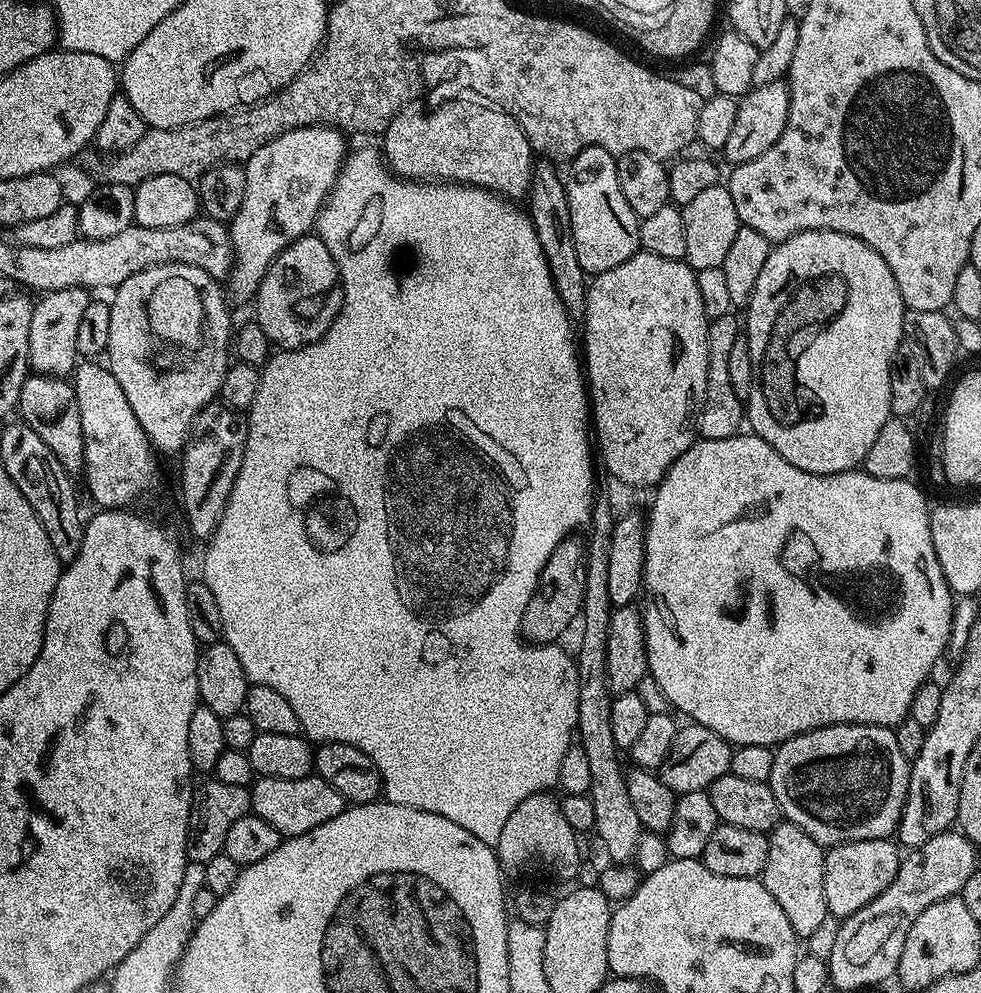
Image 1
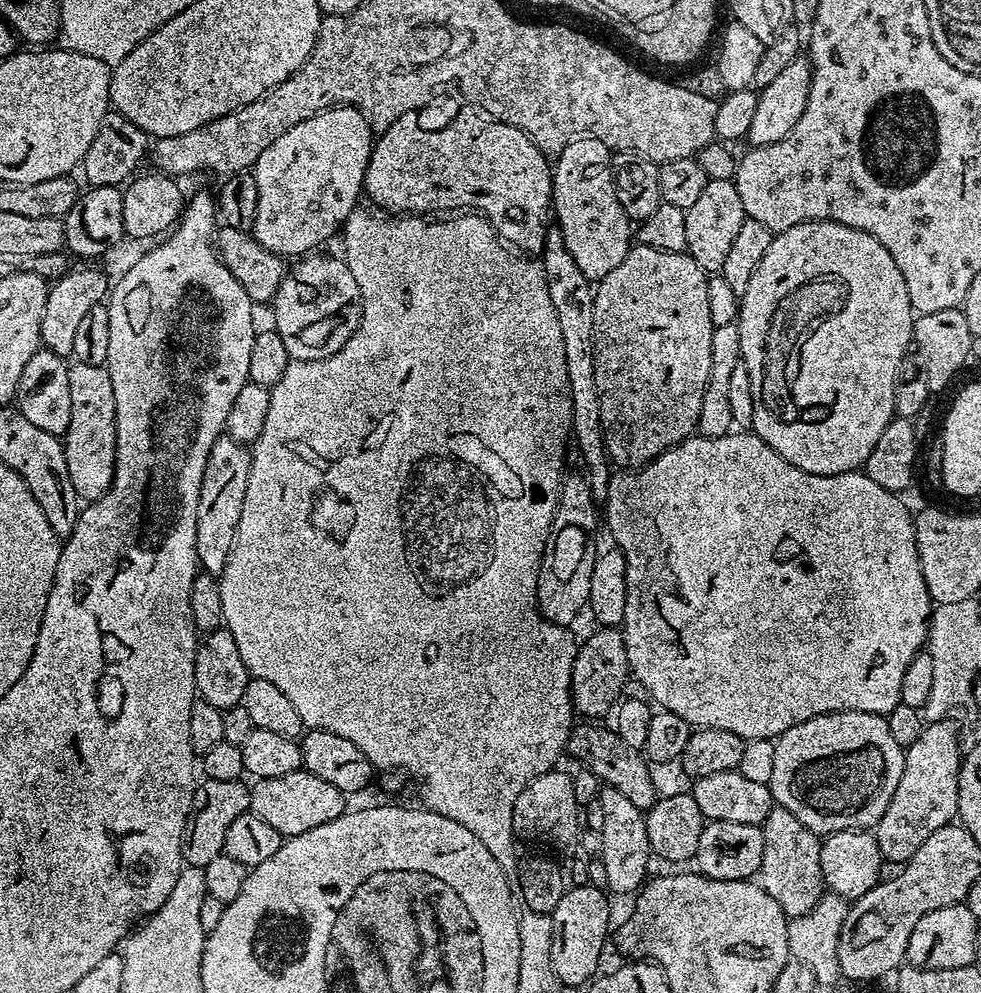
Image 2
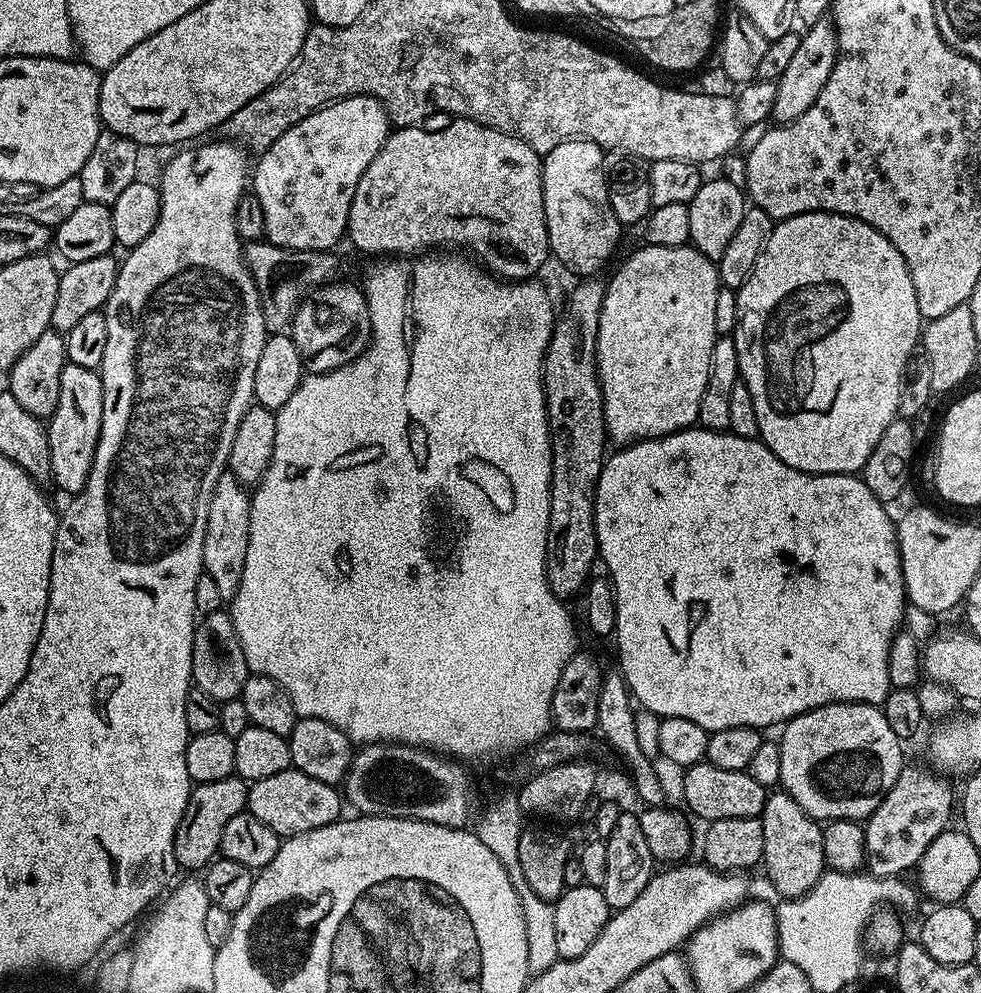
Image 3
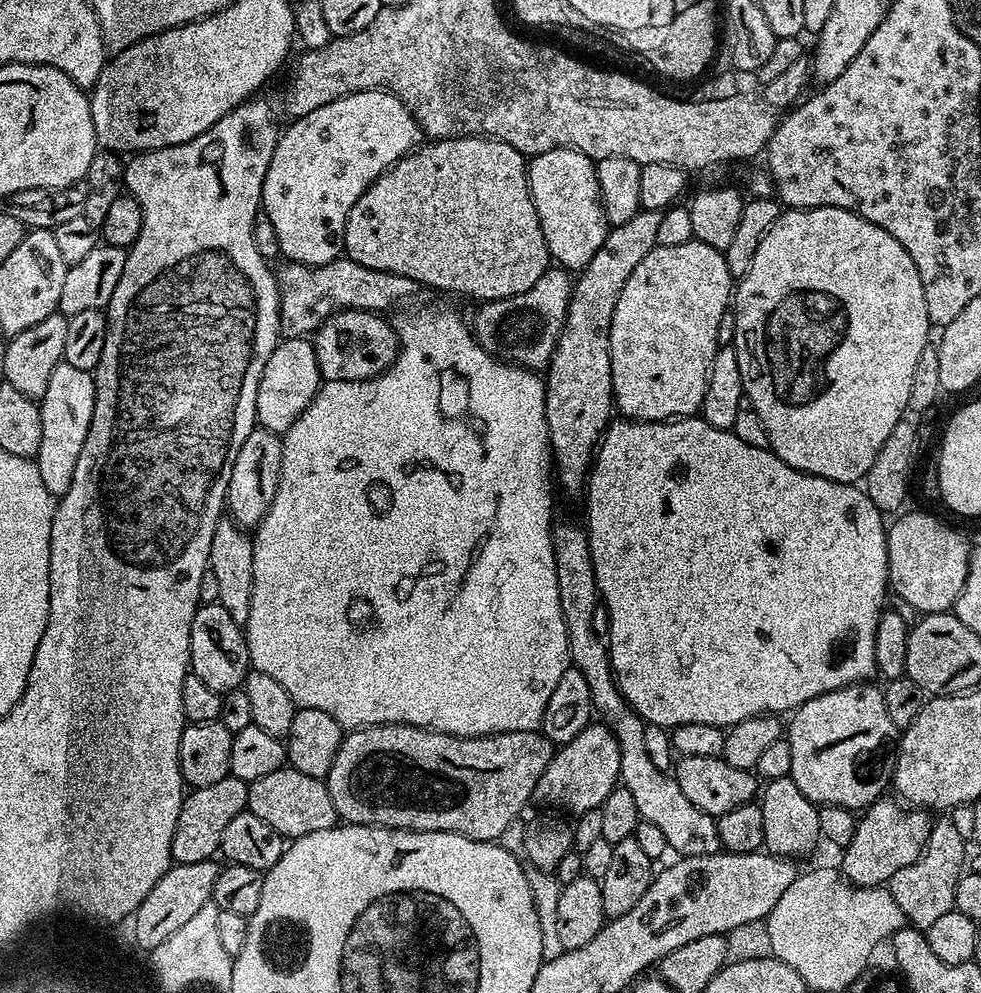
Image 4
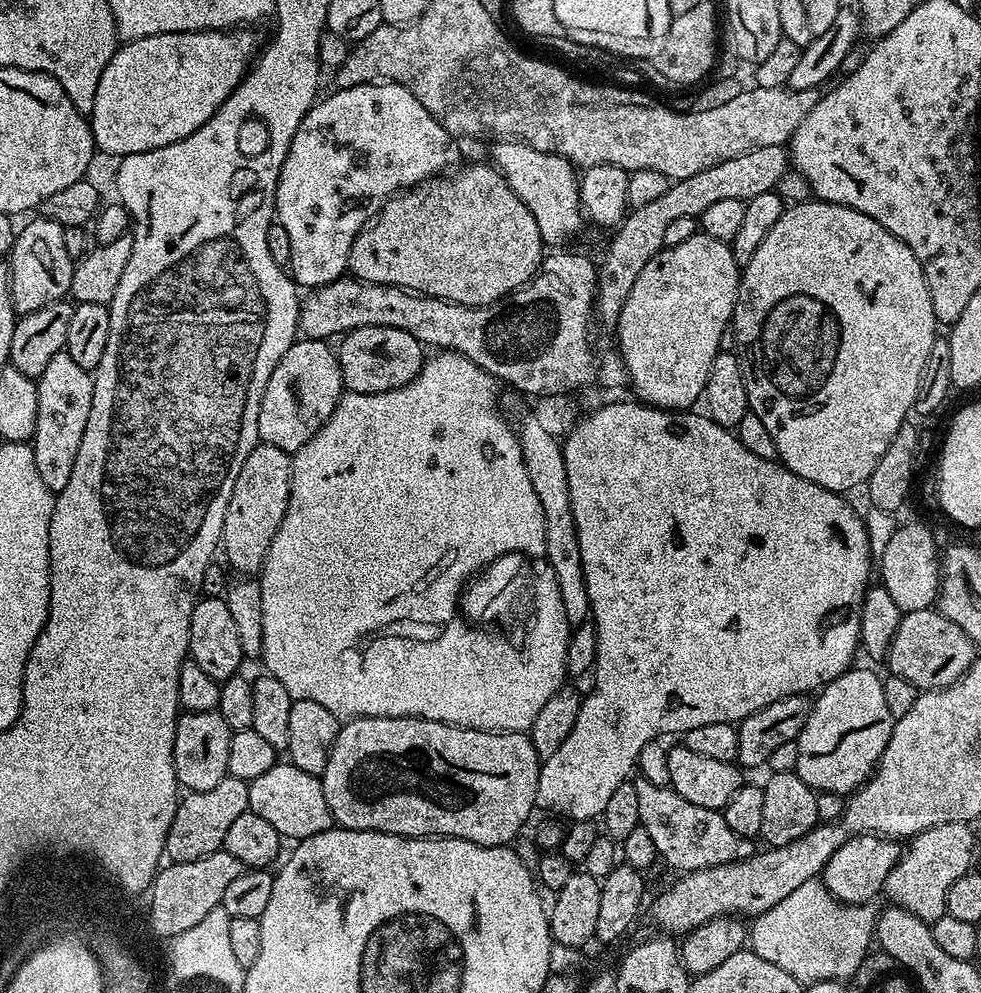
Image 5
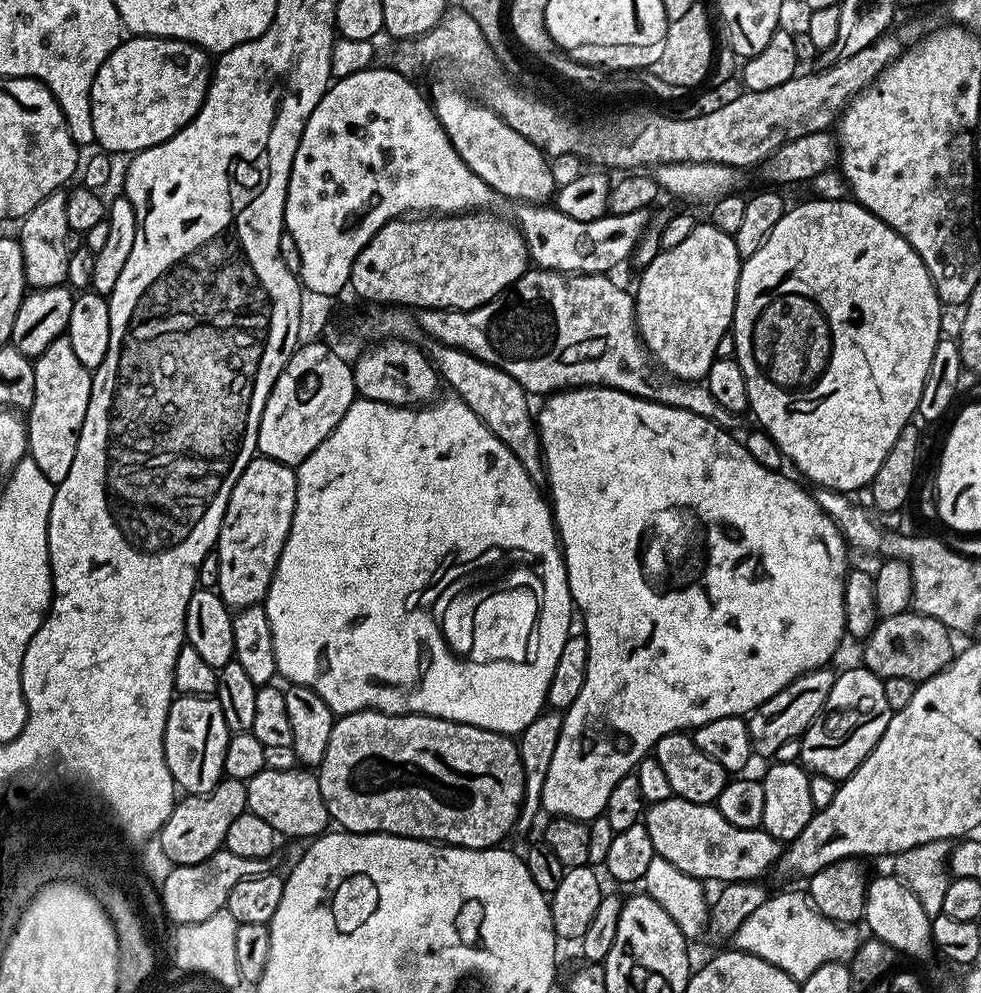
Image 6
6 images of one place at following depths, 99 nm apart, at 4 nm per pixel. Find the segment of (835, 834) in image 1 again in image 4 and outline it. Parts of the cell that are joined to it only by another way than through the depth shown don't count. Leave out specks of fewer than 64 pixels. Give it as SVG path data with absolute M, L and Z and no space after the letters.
M861 682L851 684L848 688L839 688L833 692L822 694L818 698L810 698L810 702L806 702L795 712L791 713L789 722L786 724L786 739L790 746L790 770L788 775L791 776L793 782L798 786L798 790L802 790L802 794L806 794L806 798L810 798L813 804L817 806L827 806L833 804L839 808L847 808L849 810L863 810L868 805L873 804L875 800L881 799L885 795L884 787L889 787L892 778L892 769L894 767L894 748L888 743L897 735L898 729L890 722L890 714L886 714L886 702L884 701L883 691L879 687L875 688L875 683Z

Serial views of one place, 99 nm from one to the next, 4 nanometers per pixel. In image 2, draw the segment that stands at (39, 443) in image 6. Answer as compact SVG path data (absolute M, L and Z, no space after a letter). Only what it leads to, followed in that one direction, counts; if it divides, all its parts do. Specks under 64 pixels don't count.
M76 362L69 367L68 373L70 374L70 426L64 431L62 437L64 453L66 454L66 470L70 470L70 483L73 484L77 497L79 497L81 501L91 502L94 500L101 500L106 494L106 490L112 487L114 462L116 461L116 407L114 406L114 382L110 382L108 369L102 364L82 364Z

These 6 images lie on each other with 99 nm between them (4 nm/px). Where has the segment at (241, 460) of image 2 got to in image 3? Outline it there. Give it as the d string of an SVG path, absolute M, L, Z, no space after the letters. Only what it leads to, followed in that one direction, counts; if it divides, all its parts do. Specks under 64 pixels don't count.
M225 474L218 478L206 518L206 534L202 542L202 562L204 572L214 578L224 602L232 601L239 594L238 586L242 582L242 570L248 567L250 506L252 503L249 489L239 484L235 476Z

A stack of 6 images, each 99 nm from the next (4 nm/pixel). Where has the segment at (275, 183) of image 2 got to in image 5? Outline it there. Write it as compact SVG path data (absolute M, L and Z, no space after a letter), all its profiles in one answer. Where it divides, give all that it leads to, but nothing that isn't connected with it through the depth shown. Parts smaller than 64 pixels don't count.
M381 82L350 86L349 88L336 88L325 100L324 97L317 99L312 109L306 114L306 118L302 118L302 122L290 142L290 150L286 154L286 162L282 162L280 181L276 187L275 219L286 229L286 235L290 237L290 262L287 267L297 285L304 290L315 290L339 280L341 276L345 275L348 272L350 246L354 246L356 235L370 223L372 217L380 211L381 206L387 200L416 184L421 184L424 180L441 175L447 169L444 168L447 164L454 163L456 152L452 149L452 144L454 144L453 137L449 136L445 128L437 122L434 114L430 114L430 110L426 110L426 106L422 106L422 102L418 102L418 98L414 98L414 94L410 94L410 90L406 90L406 86L401 84Z

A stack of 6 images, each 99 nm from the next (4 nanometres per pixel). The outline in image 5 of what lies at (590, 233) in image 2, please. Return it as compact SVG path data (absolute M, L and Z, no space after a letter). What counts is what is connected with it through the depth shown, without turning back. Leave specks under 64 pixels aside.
M502 140L493 145L491 163L506 178L510 190L514 190L514 194L526 202L526 210L534 214L534 222L538 222L545 245L567 245L564 243L574 239L580 227L586 224L586 217L580 209L580 181L572 161L567 156L539 152L515 140Z

